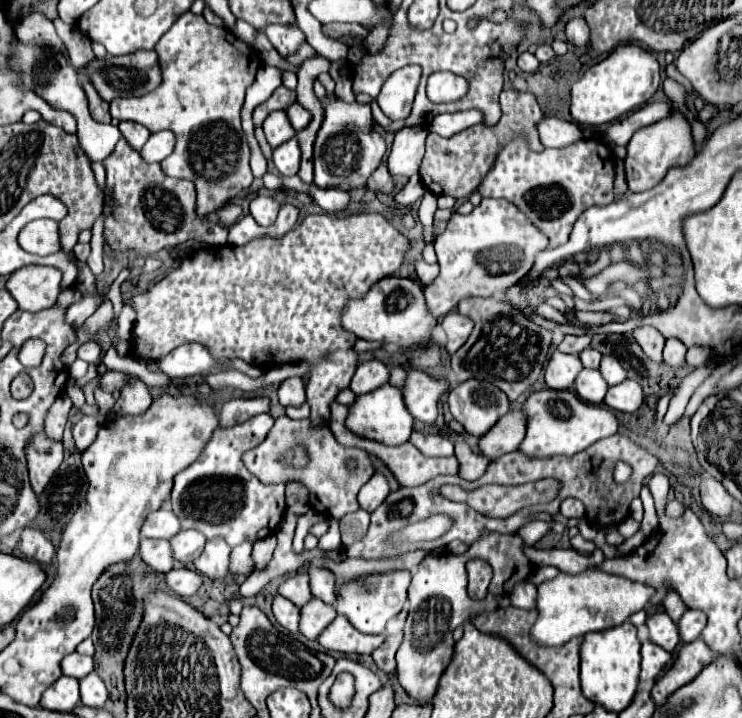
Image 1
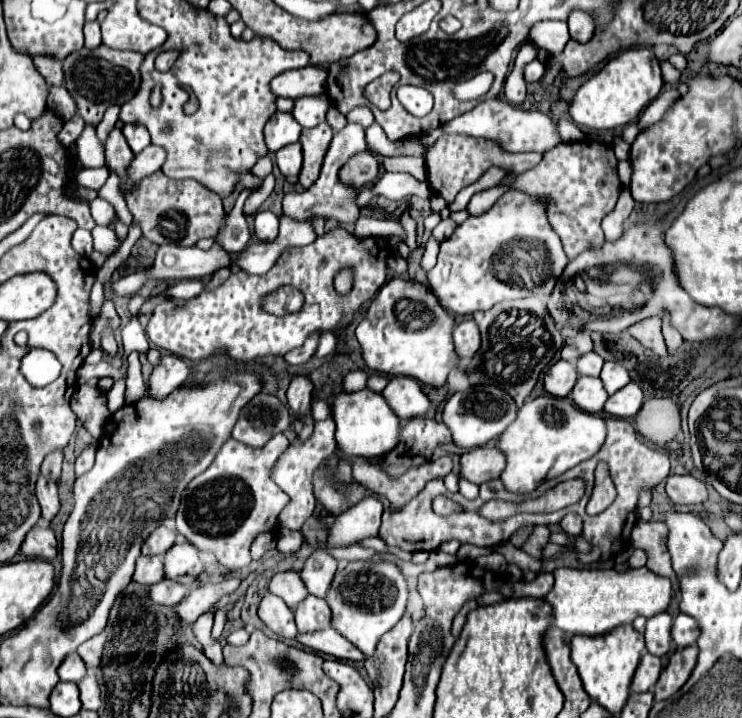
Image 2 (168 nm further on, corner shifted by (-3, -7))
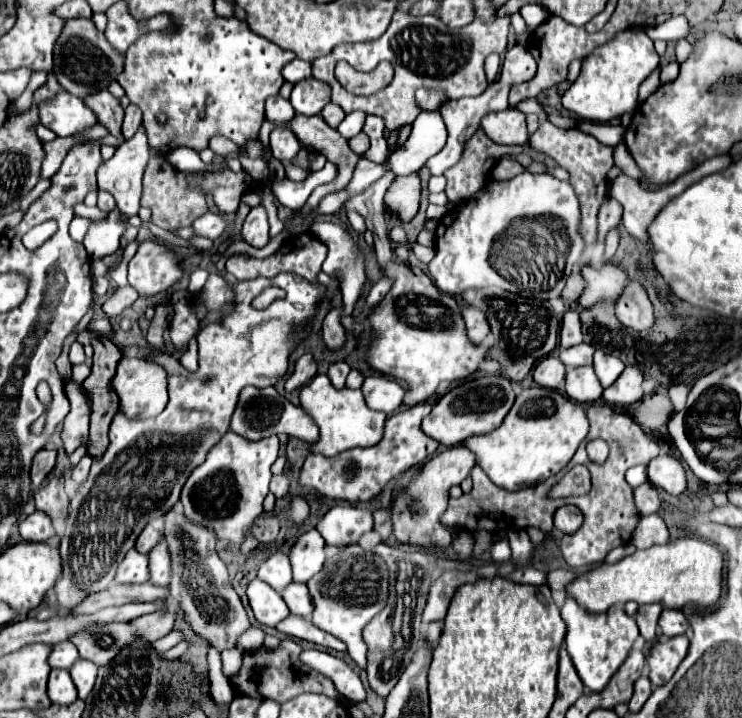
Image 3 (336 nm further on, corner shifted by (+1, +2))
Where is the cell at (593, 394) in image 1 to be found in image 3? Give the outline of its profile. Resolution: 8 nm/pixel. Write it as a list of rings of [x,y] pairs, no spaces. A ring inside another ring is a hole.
[[[577,367],[567,371],[565,393],[577,403],[593,403],[601,399],[603,387],[591,367]]]

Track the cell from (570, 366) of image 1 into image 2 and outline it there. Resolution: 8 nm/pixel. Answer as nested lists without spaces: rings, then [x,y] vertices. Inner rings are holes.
[[[559,360],[545,374],[545,390],[553,396],[569,396],[577,378],[579,378],[577,368],[565,360]]]

